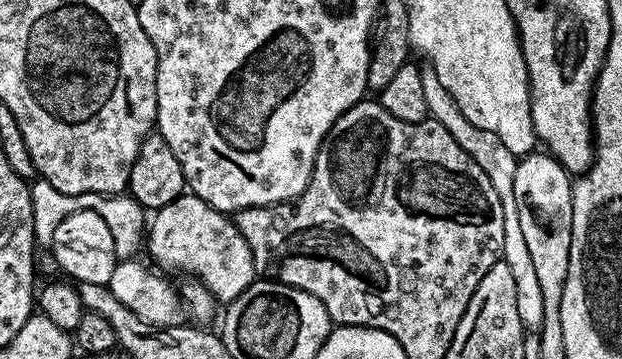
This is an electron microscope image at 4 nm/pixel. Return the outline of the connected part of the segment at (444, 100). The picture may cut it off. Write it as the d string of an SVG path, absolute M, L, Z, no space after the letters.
M430 65L424 66L421 70L421 86L425 92L425 105L427 106L428 116L436 119L445 129L449 129L453 141L485 169L485 177L489 177L489 182L493 189L497 189L497 197L501 201L501 209L505 217L505 241L503 242L502 262L509 265L510 271L513 272L513 282L517 284L517 314L521 316L524 328L539 329L542 328L543 318L545 317L545 297L541 297L541 284L533 266L533 261L529 257L529 249L525 242L525 237L521 230L521 221L517 221L517 197L513 197L513 177L517 173L519 159L505 149L505 145L494 133L489 133L489 129L477 129L465 113L453 101L449 89L437 81L437 73Z

